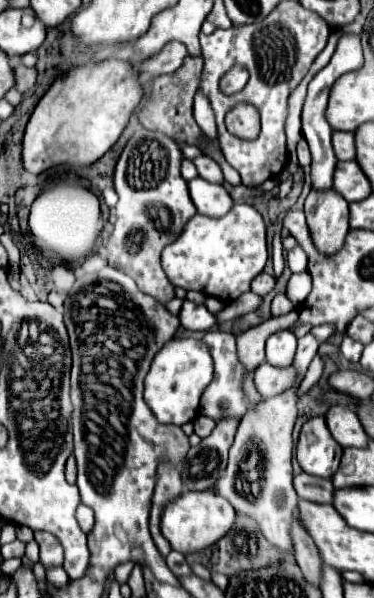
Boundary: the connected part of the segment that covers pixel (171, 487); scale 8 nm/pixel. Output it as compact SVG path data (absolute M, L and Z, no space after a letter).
M162 461L158 467L158 481L156 481L156 489L152 497L152 511L150 511L150 533L162 557L166 557L172 551L172 547L160 533L160 513L162 513L162 507L170 499L176 499L180 493L182 493L182 479L180 479L178 465Z

